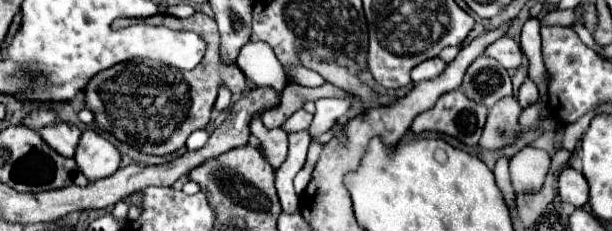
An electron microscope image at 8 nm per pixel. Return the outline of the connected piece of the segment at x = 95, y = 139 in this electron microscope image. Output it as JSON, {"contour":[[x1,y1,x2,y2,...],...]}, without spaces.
{"contour":[[85,130,81,134,81,140,79,140,79,146,75,152,75,160,77,160,77,166,81,168,81,172,91,182,95,182,95,180,111,176,119,168,121,154,101,134,97,134,95,130]]}

